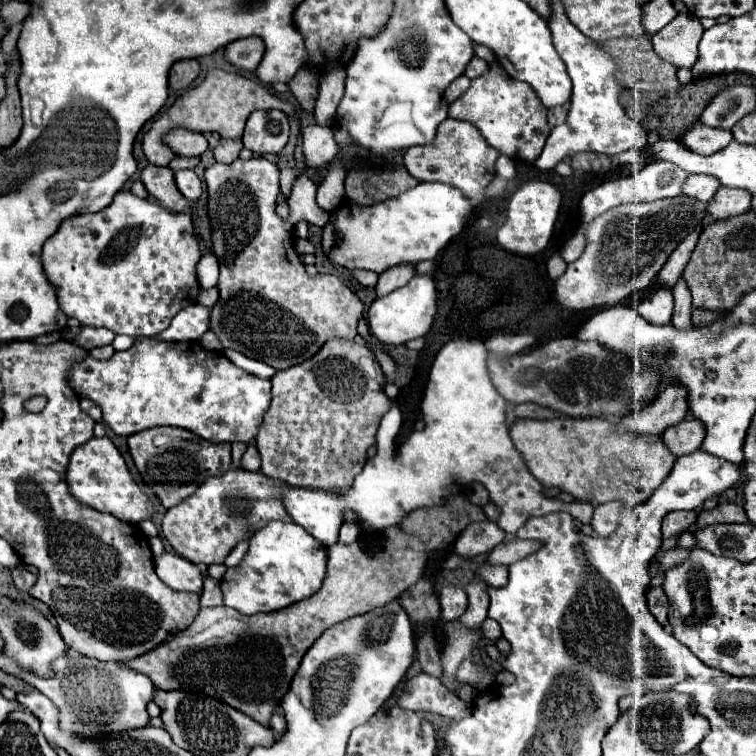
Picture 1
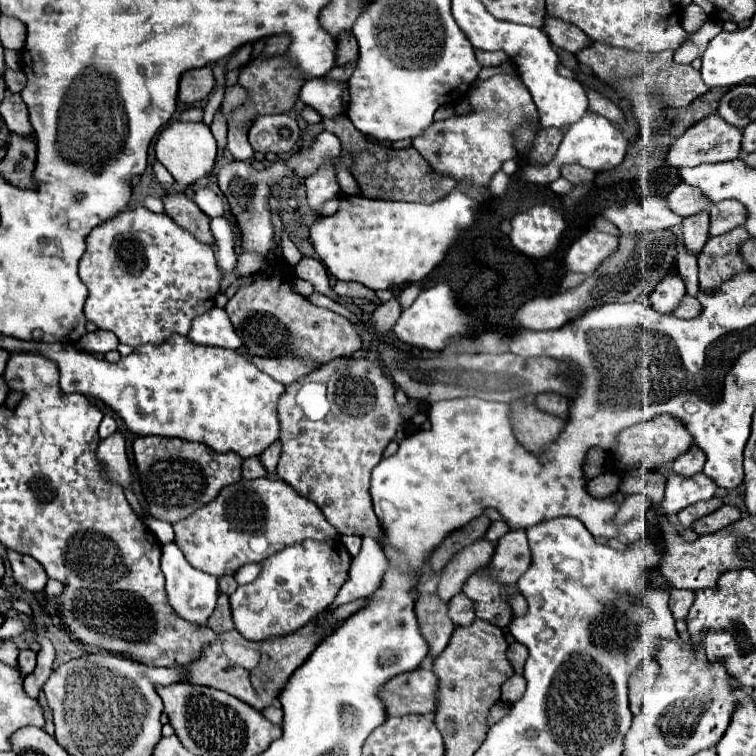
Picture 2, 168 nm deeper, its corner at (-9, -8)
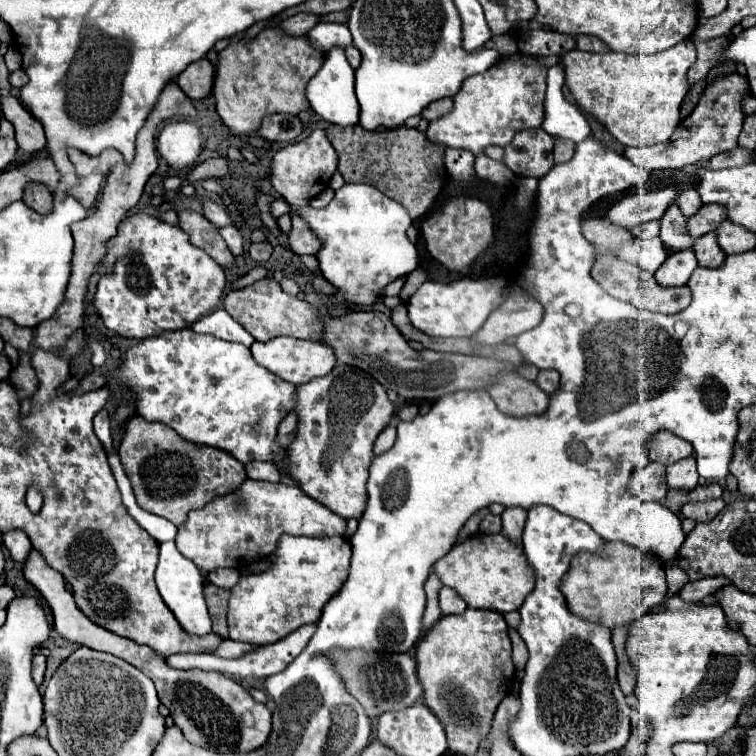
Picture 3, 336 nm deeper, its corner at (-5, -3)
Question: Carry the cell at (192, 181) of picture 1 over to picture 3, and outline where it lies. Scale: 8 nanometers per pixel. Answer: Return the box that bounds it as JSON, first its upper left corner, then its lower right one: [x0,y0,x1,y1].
[203,200,231,228]

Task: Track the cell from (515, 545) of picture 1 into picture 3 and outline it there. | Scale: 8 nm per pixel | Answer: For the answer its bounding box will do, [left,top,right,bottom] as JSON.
[501,506,527,542]

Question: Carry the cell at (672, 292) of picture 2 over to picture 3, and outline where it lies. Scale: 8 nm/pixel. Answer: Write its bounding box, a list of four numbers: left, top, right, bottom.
[655,248,697,286]

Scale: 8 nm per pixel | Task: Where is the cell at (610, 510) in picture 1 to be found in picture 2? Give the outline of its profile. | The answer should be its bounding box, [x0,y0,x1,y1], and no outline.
[615,495,651,525]

